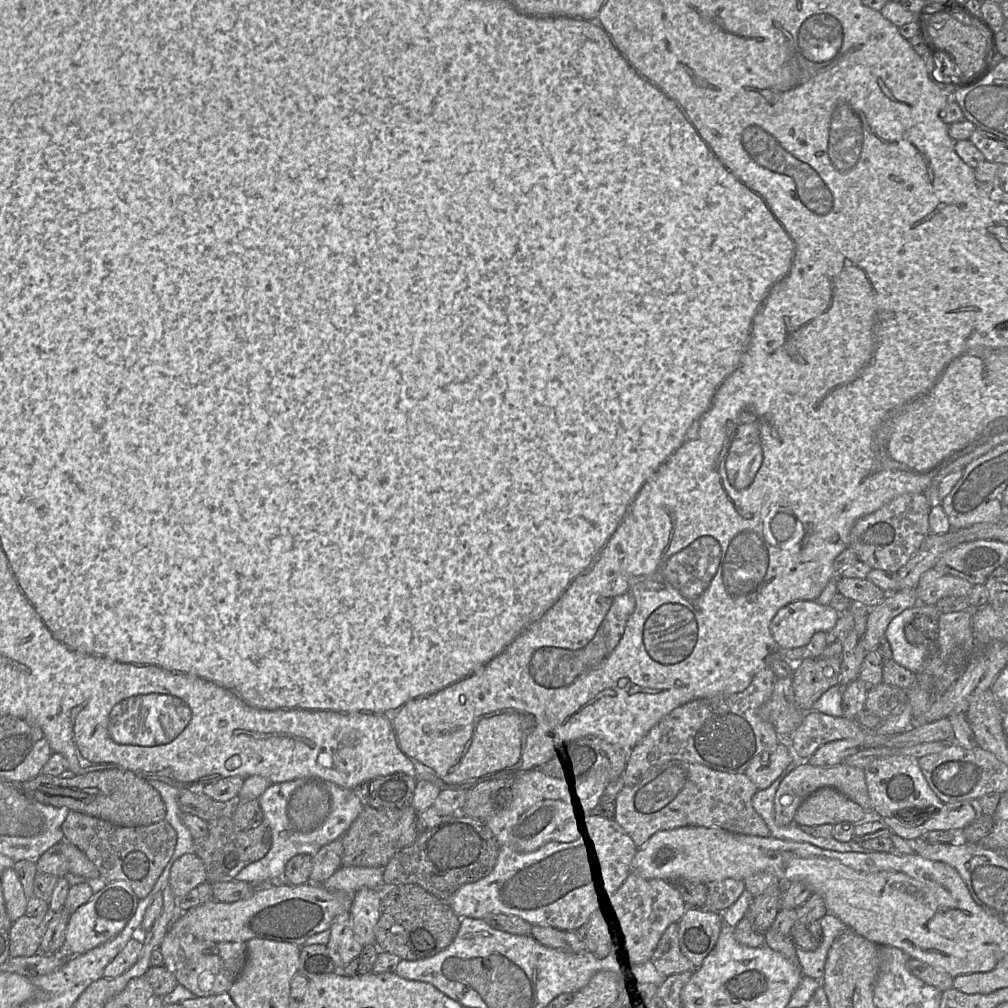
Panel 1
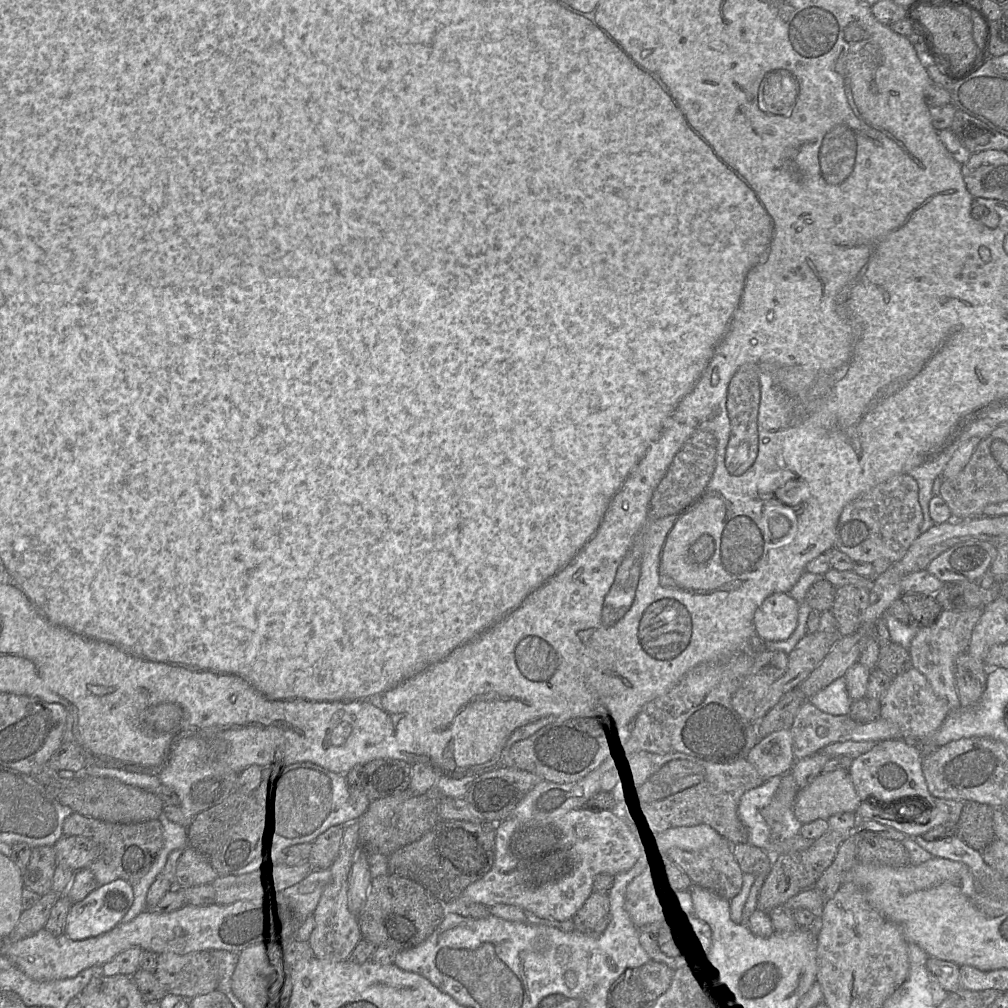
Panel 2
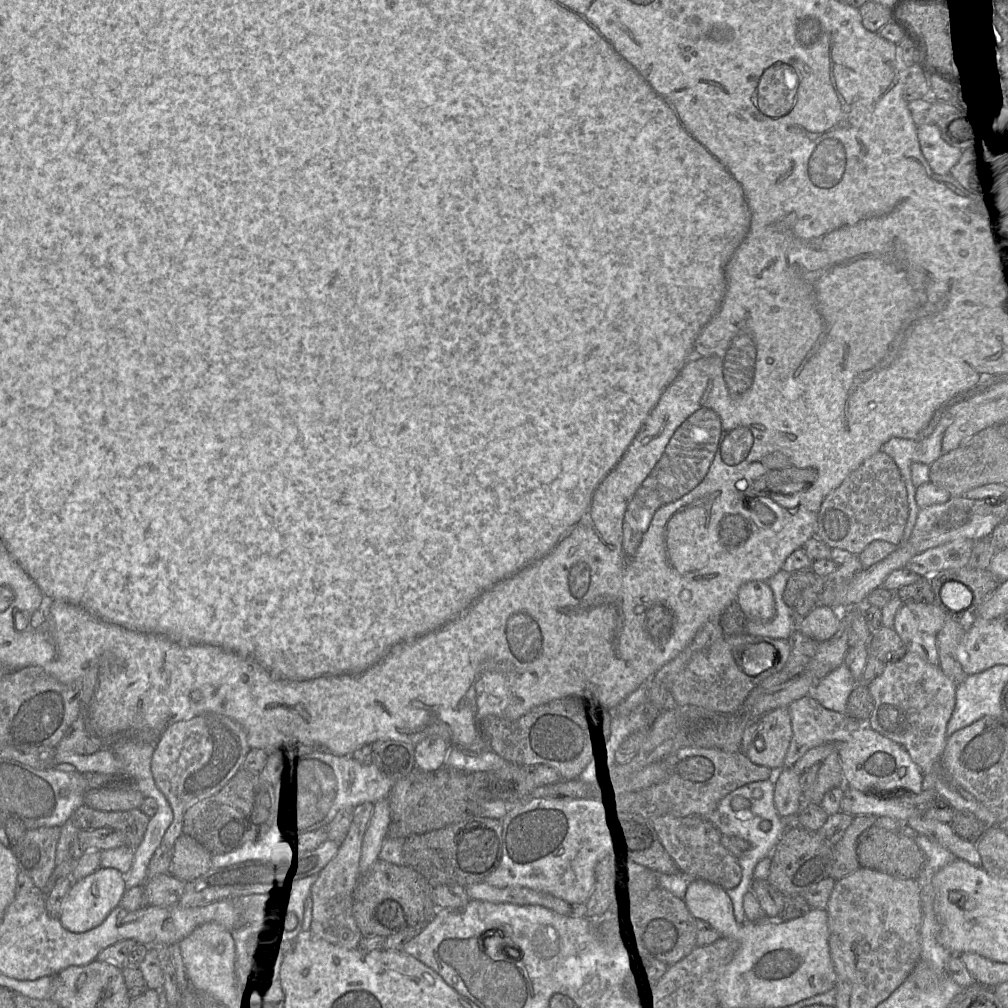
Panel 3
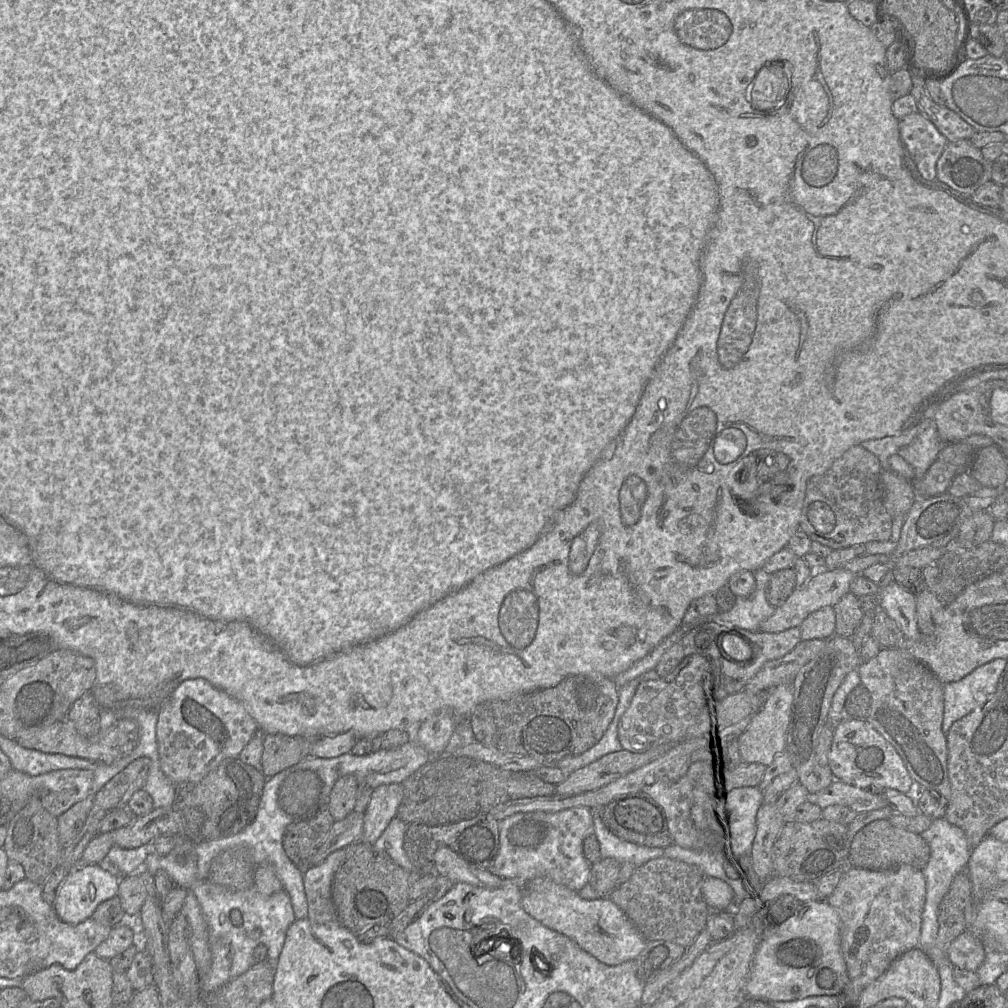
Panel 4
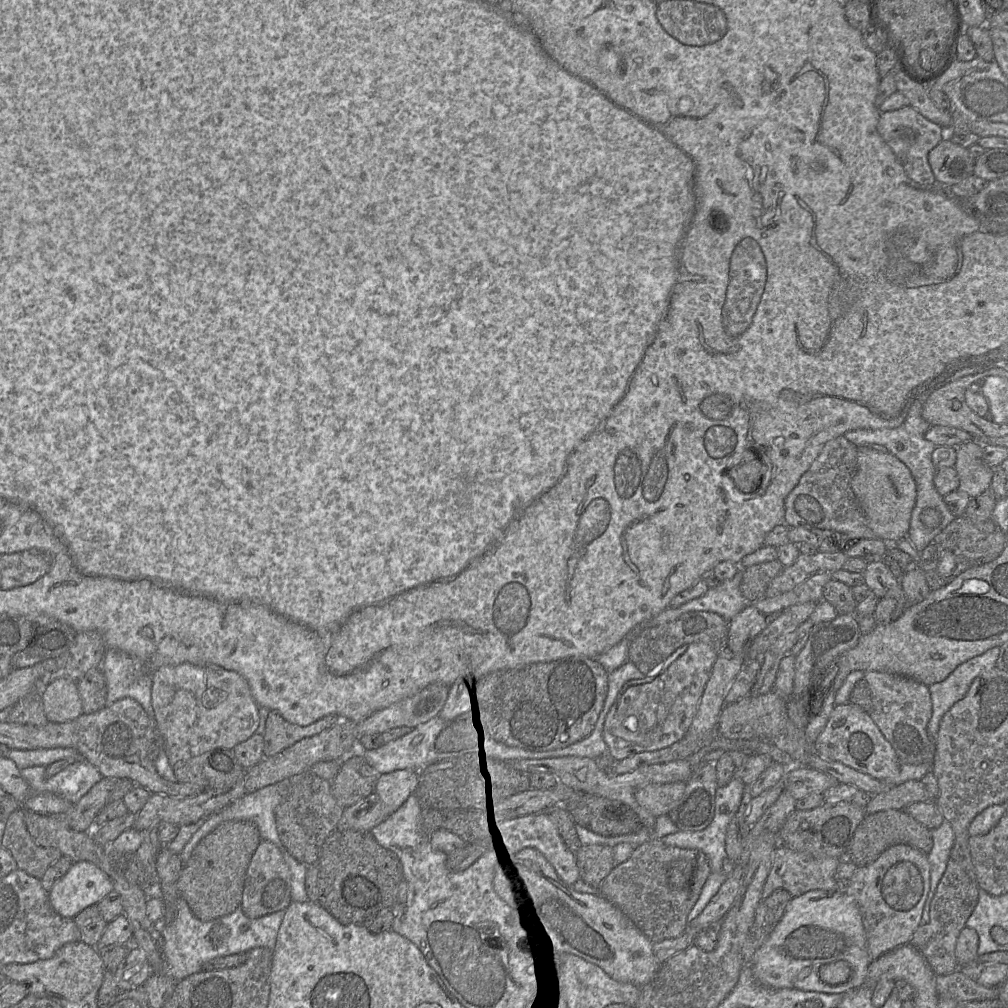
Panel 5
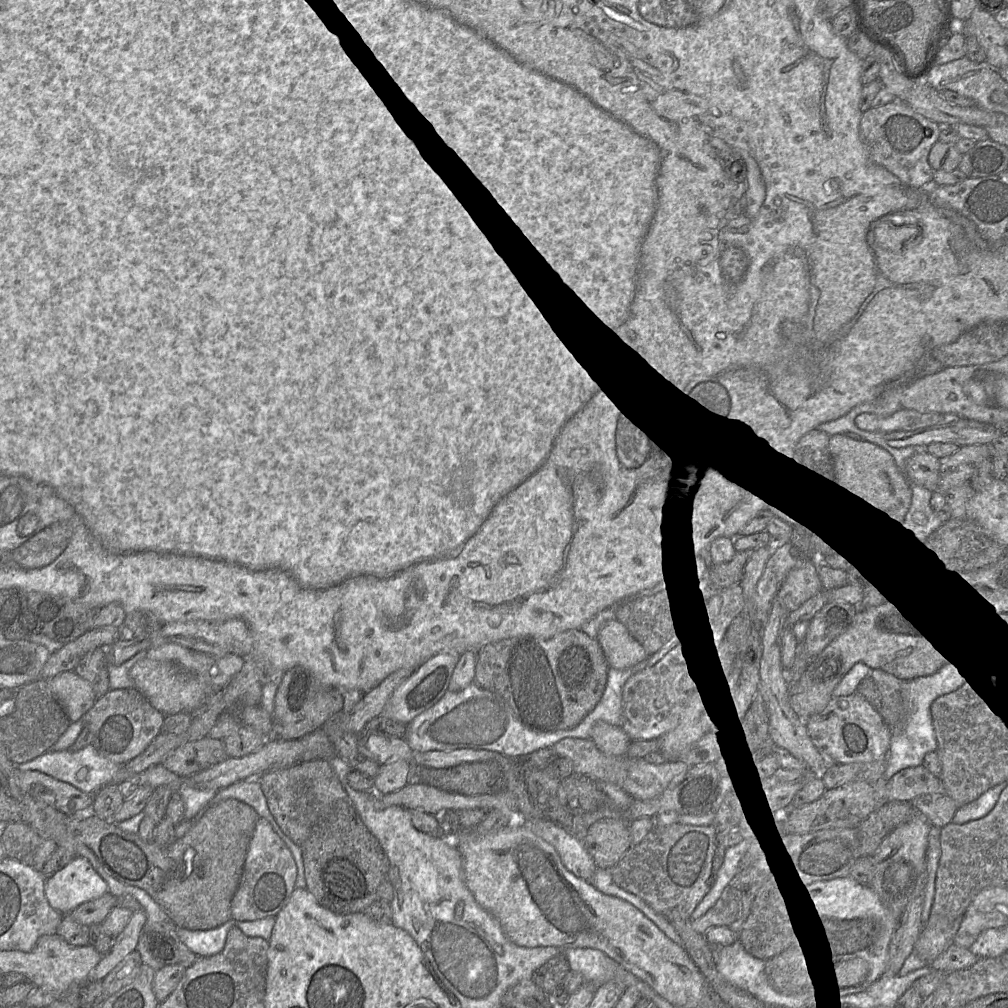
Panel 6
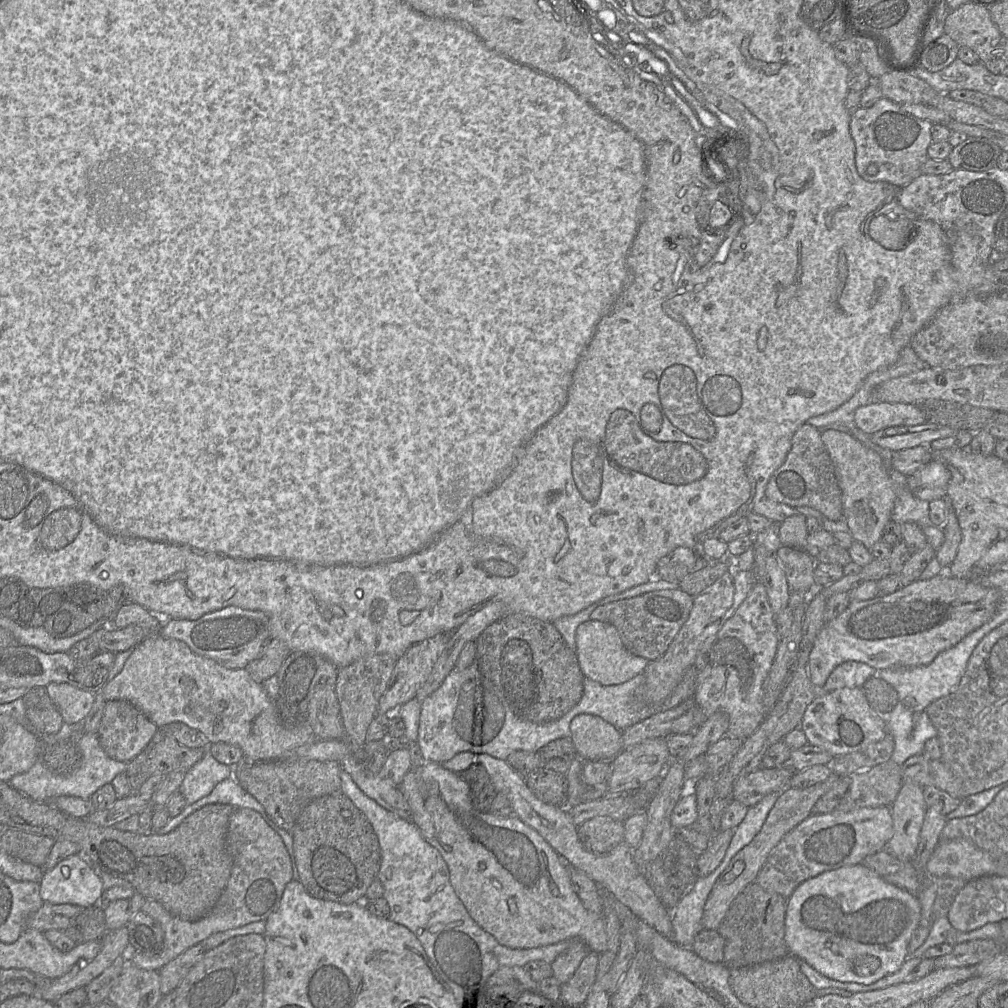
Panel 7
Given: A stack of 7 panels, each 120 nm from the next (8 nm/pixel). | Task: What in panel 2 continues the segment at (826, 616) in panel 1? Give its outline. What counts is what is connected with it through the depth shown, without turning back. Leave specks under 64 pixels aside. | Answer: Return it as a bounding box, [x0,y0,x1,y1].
[754,593,798,641]

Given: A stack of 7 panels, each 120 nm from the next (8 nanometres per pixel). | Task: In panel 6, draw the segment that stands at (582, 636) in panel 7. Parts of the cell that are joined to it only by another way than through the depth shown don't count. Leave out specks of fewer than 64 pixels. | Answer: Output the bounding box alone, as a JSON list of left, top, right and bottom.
[596,620,647,670]

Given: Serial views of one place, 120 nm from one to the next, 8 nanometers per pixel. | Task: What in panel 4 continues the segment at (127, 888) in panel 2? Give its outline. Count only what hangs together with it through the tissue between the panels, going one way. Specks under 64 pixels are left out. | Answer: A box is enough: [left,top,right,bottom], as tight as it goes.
[53,864,121,925]

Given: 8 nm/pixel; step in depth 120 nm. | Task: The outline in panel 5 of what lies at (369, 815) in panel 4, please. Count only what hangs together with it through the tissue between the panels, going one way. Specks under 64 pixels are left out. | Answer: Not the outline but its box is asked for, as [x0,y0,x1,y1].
[374,769,418,817]

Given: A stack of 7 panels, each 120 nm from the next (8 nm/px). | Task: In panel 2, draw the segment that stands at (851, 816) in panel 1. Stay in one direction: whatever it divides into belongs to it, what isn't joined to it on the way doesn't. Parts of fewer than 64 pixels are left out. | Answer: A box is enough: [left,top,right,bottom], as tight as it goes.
[794,769,861,824]

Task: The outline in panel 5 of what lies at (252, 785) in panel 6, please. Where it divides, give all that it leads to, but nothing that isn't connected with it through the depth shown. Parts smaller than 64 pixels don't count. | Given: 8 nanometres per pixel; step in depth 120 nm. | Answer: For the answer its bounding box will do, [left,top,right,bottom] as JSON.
[180,778,291,867]

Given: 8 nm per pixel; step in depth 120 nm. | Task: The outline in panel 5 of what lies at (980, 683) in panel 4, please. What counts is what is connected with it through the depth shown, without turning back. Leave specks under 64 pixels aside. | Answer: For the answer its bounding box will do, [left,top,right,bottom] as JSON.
[927,647,1000,742]

